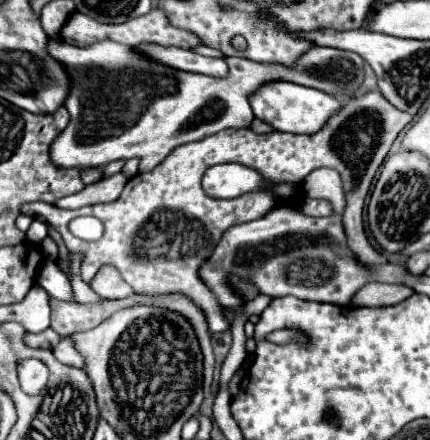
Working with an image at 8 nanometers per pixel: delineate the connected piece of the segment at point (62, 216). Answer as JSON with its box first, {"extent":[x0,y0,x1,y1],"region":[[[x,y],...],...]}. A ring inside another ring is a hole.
{"extent":[21,90,413,332],"region":[[[373,90],[373,92],[365,92],[361,96],[349,98],[343,104],[343,108],[337,110],[337,114],[333,114],[333,118],[329,118],[329,122],[325,122],[325,126],[319,130],[319,134],[311,134],[311,136],[309,134],[287,134],[287,132],[277,132],[277,130],[269,132],[269,134],[255,134],[251,128],[227,128],[227,130],[221,130],[221,132],[217,132],[213,136],[203,138],[201,142],[177,146],[177,150],[173,150],[157,168],[153,168],[151,172],[133,176],[127,182],[123,194],[115,202],[83,206],[83,208],[77,208],[77,210],[61,210],[61,208],[57,208],[53,204],[33,202],[33,204],[27,204],[27,206],[21,206],[21,214],[41,216],[43,220],[51,222],[51,226],[57,232],[61,232],[61,238],[63,238],[67,250],[83,254],[81,278],[85,282],[89,282],[95,276],[95,272],[99,270],[101,264],[117,266],[121,276],[123,276],[123,280],[132,286],[136,293],[144,294],[145,296],[161,296],[161,294],[173,294],[173,292],[185,294],[189,300],[193,300],[203,310],[203,314],[207,318],[209,332],[225,332],[227,330],[227,320],[223,318],[223,308],[219,306],[215,296],[209,292],[209,288],[203,286],[203,282],[199,278],[199,266],[211,256],[211,252],[217,246],[221,234],[229,226],[243,224],[243,222],[257,220],[257,218],[265,216],[267,210],[271,210],[271,206],[277,200],[273,200],[269,192],[249,192],[249,194],[243,194],[243,196],[233,198],[233,200],[211,198],[201,188],[201,176],[205,174],[205,170],[209,166],[215,166],[215,164],[237,162],[237,164],[245,164],[245,166],[251,166],[251,168],[259,170],[271,182],[293,182],[293,184],[303,182],[303,178],[309,172],[313,172],[315,168],[341,170],[343,172],[341,174],[343,192],[345,192],[345,200],[347,200],[345,214],[343,214],[347,246],[364,265],[382,265],[386,263],[384,254],[376,251],[371,246],[369,240],[367,240],[367,234],[363,230],[363,207],[375,178],[375,173],[385,161],[385,156],[387,156],[393,140],[411,122],[411,118],[413,116],[409,116],[403,110],[397,110],[395,106],[391,106],[391,102],[385,102],[385,98],[381,98],[379,90]],[[87,214],[99,218],[103,222],[103,226],[105,226],[105,234],[97,242],[85,242],[81,238],[75,238],[69,232],[69,222],[73,218],[77,218],[77,216],[87,216]]]}

